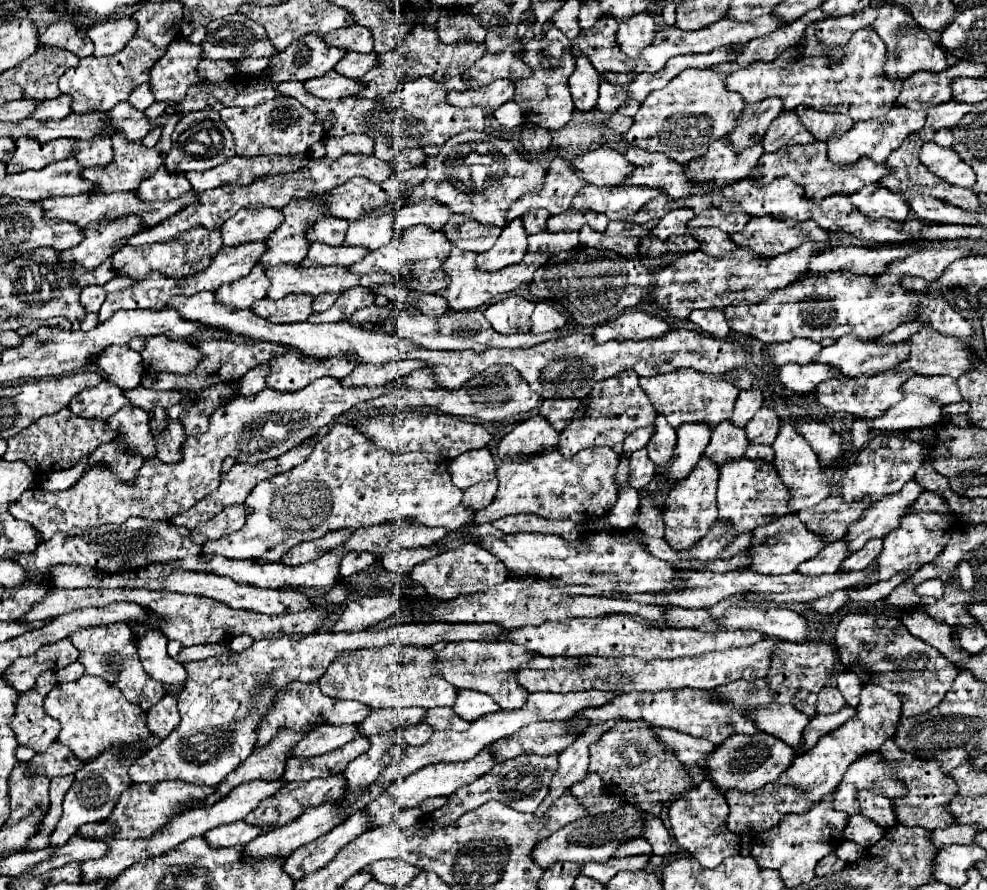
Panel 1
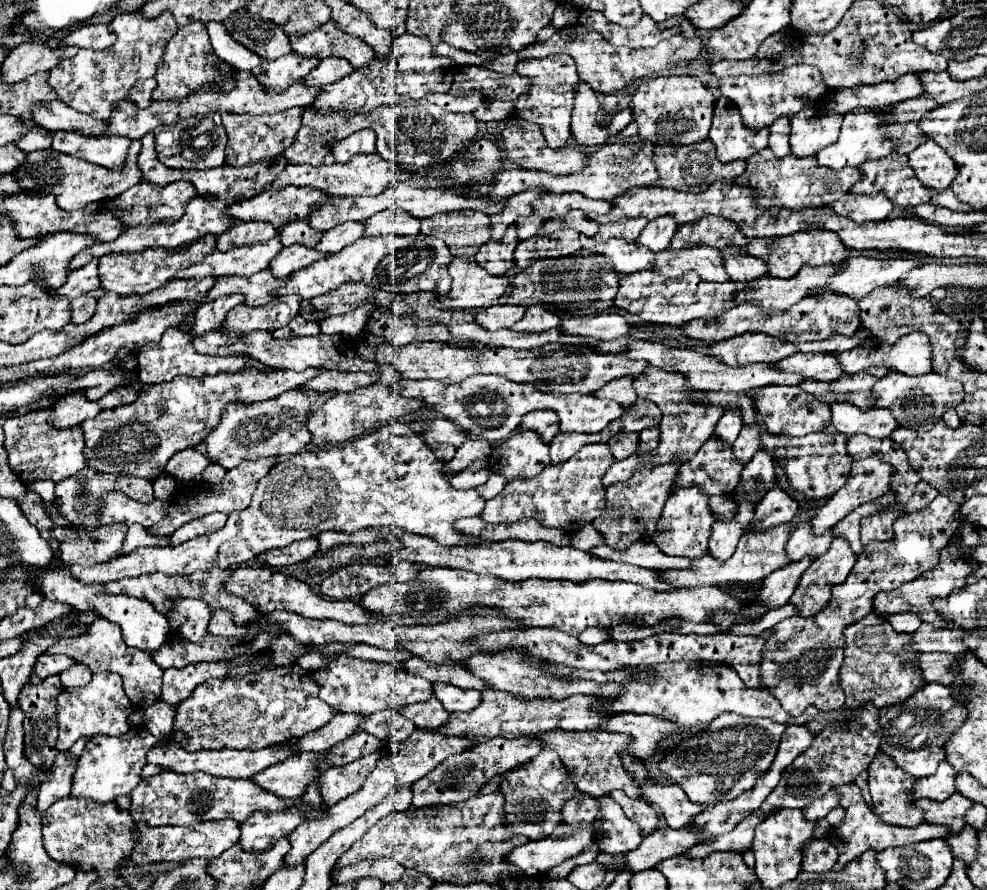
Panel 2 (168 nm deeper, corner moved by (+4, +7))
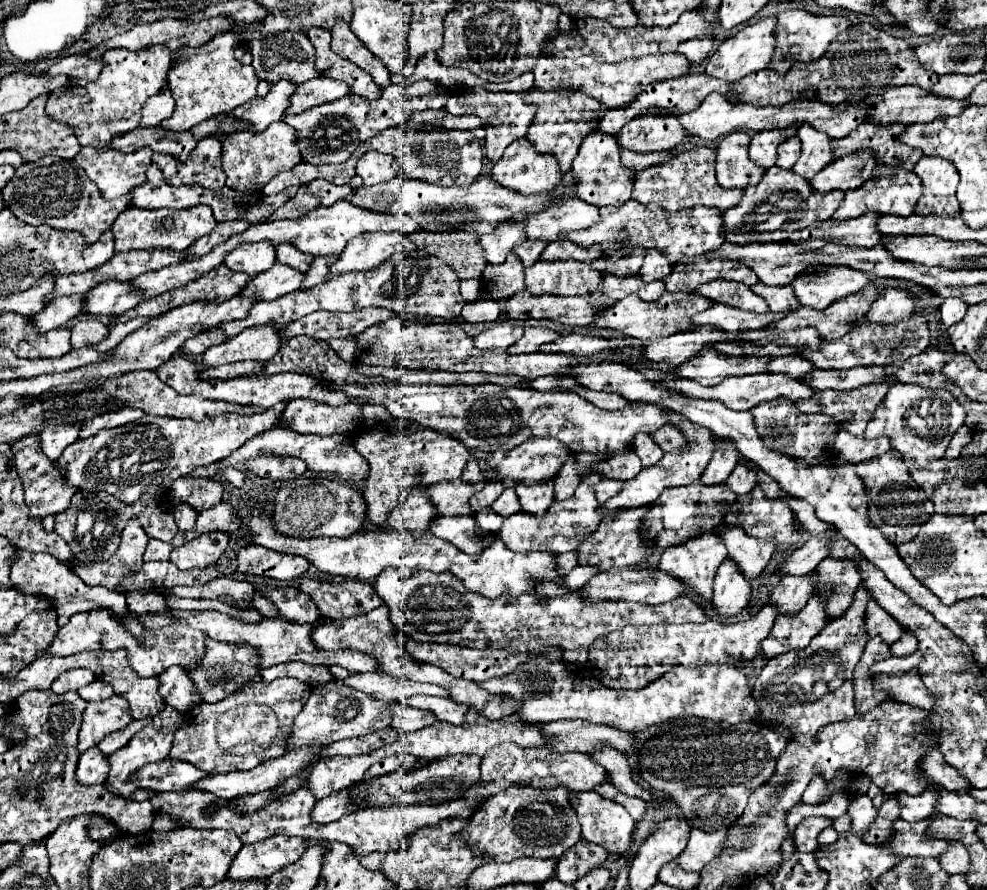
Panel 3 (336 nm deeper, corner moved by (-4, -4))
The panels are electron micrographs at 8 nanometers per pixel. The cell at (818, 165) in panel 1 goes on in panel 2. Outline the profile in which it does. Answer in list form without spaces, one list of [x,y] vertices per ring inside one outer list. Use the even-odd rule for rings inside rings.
[[[765,147],[759,153],[749,157],[745,173],[741,177],[737,177],[735,183],[757,187],[761,191],[759,203],[773,211],[773,209],[781,209],[781,207],[803,209],[803,207],[829,205],[831,201],[837,201],[843,193],[847,193],[861,177],[863,175],[857,167],[855,169],[847,167],[847,169],[841,169],[841,171],[833,171],[833,169],[817,165],[815,155],[811,155],[811,157],[787,155],[787,157],[779,159],[771,153],[769,147]]]

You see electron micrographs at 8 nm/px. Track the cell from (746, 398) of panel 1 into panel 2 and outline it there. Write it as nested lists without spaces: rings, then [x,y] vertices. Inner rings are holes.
[[[735,407],[731,411],[725,411],[725,415],[719,419],[719,423],[715,427],[715,435],[733,443],[739,435],[741,427],[743,427],[743,413],[741,413],[741,409]]]

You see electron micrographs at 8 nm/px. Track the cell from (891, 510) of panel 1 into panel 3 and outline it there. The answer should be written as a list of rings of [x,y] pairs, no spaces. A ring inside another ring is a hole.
[[[813,596],[805,608],[801,608],[801,612],[797,612],[795,616],[779,616],[769,632],[769,636],[761,642],[761,652],[765,658],[775,658],[781,656],[785,652],[791,650],[803,650],[807,648],[807,644],[813,640],[813,636],[817,636],[827,624],[827,614],[823,612],[823,600],[819,600],[819,596]]]

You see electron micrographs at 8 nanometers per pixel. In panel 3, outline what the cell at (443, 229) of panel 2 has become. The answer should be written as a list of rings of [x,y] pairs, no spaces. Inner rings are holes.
[[[464,230],[447,232],[418,231],[409,234],[411,242],[423,243],[421,249],[449,264],[459,280],[481,278],[485,264],[477,246],[477,234]]]

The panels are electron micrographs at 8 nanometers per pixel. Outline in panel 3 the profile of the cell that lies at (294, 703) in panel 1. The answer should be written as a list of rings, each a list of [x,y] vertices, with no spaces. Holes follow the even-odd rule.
[[[277,678],[273,682],[251,682],[247,688],[227,696],[217,704],[199,704],[185,714],[183,726],[175,732],[171,760],[189,762],[195,768],[215,776],[235,770],[251,770],[257,764],[279,758],[287,752],[291,724],[313,687],[296,678]]]

